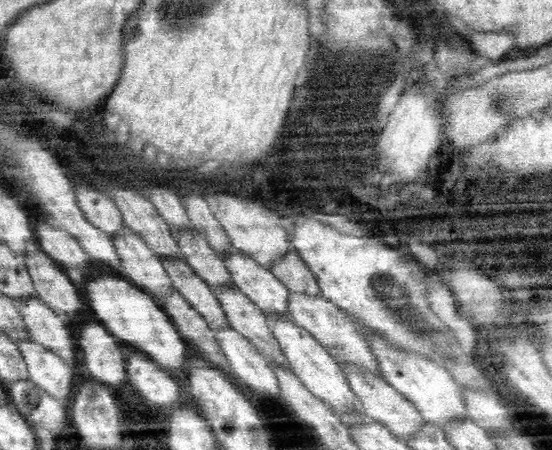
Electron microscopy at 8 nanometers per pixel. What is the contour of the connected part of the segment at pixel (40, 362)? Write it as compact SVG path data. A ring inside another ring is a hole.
M29 340L18 347L24 355L30 382L63 408L73 400L75 373L61 358Z

